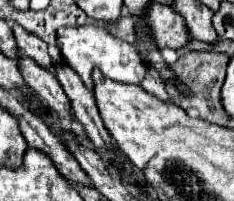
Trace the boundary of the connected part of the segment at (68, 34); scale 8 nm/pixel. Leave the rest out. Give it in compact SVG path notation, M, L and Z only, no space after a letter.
M86 24L86 26L68 26L68 28L58 28L58 48L62 52L64 62L78 72L78 76L88 84L92 90L92 68L98 66L102 74L114 82L124 82L124 84L140 84L144 80L146 68L140 60L140 54L136 48L128 42L122 42L114 38L106 26L102 24Z

